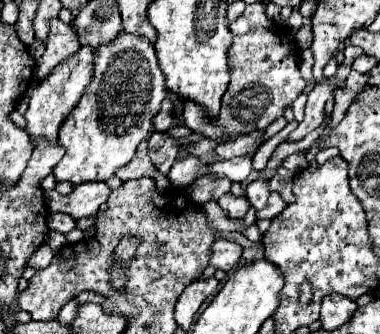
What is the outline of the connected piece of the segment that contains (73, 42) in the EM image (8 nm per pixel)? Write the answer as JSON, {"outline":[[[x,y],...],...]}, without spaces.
{"outline":[[[59,18],[51,20],[51,32],[49,32],[49,42],[45,46],[45,54],[41,56],[41,60],[35,66],[35,78],[43,80],[47,78],[47,74],[51,74],[51,70],[75,56],[75,52],[79,52],[81,44],[79,44],[79,34],[73,30],[73,26],[63,24]]]}

